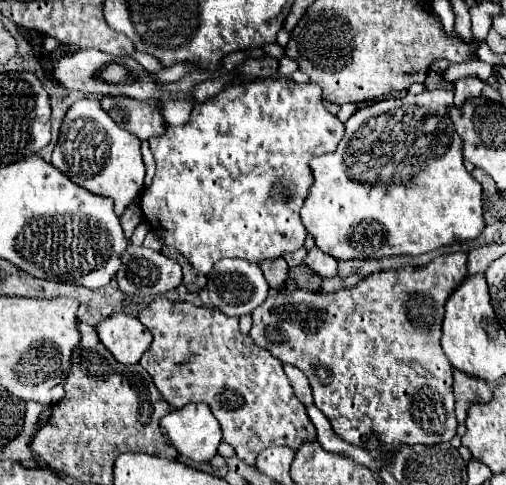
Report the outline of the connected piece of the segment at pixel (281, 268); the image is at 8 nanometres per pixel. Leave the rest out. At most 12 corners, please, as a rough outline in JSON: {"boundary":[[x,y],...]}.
{"boundary":[[284,258],[260,262],[270,288],[280,288],[288,280]]}

